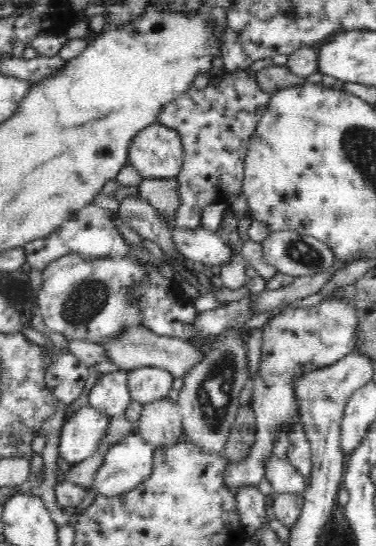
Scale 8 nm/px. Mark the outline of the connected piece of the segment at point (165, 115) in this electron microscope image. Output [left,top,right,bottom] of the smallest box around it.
[155,69,272,229]

